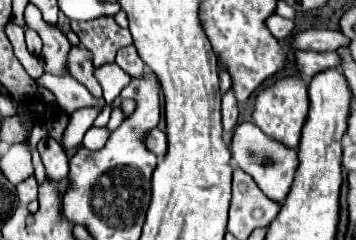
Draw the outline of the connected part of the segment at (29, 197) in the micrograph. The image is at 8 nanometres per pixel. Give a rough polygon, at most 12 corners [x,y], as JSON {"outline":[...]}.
{"outline":[[35,176],[17,184],[21,204],[37,200]]}

